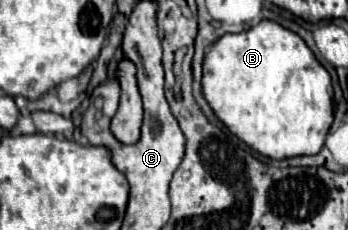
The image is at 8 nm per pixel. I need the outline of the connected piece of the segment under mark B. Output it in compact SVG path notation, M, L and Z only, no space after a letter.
M270 20L214 42L204 58L202 90L230 132L272 160L320 152L332 124L330 74L298 34Z

